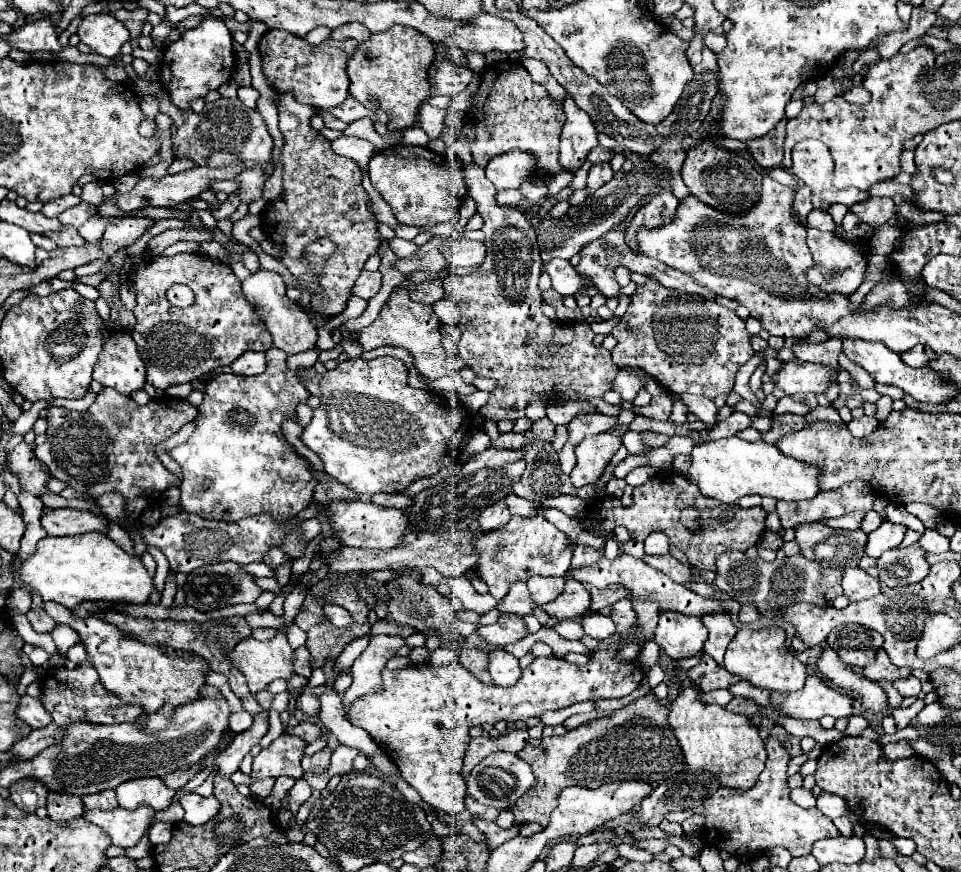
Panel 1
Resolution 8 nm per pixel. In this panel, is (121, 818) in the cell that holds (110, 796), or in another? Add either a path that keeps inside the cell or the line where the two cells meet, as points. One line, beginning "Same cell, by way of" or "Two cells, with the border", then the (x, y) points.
Two cells, with the border (85, 810), (99, 809), (102, 811), (109, 811), (118, 808), (119, 806)

